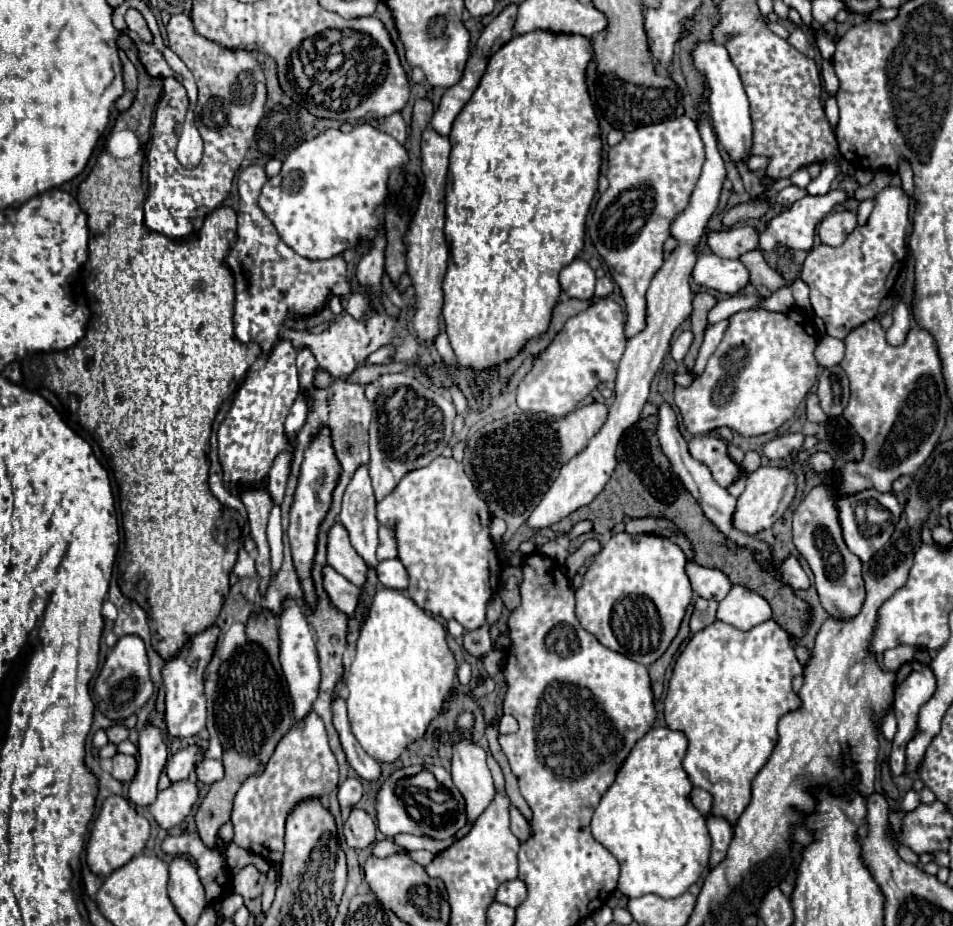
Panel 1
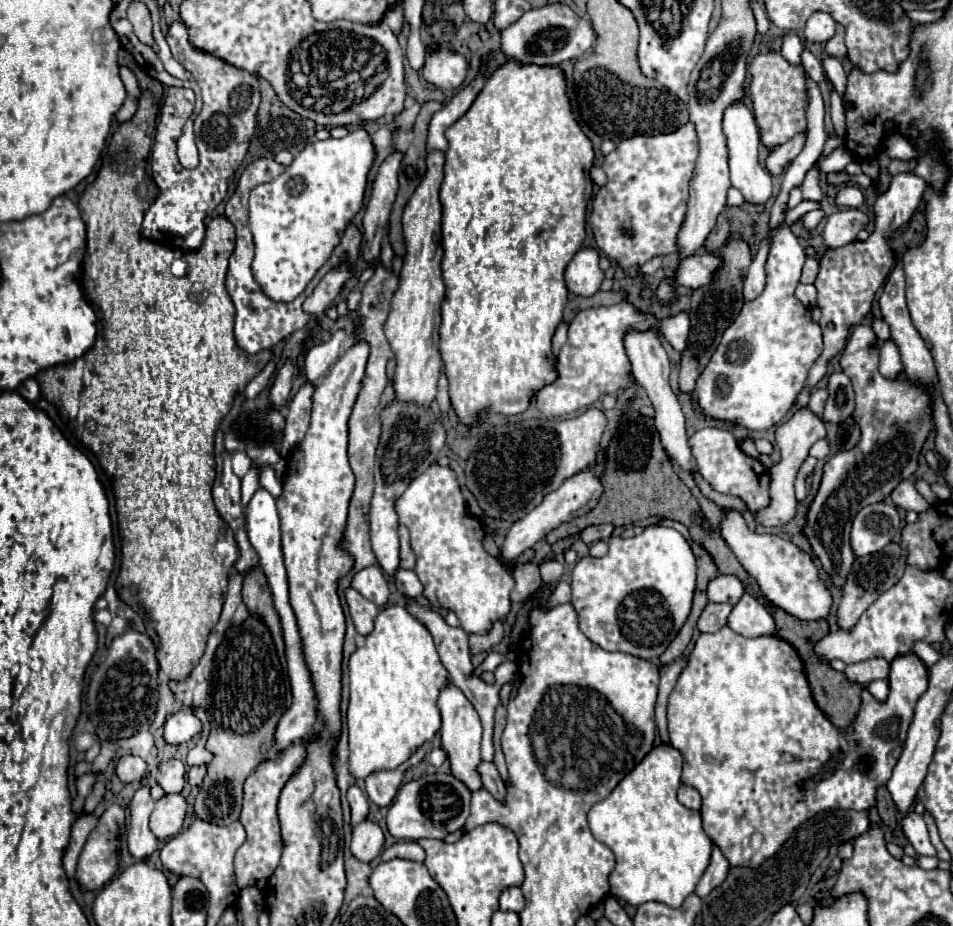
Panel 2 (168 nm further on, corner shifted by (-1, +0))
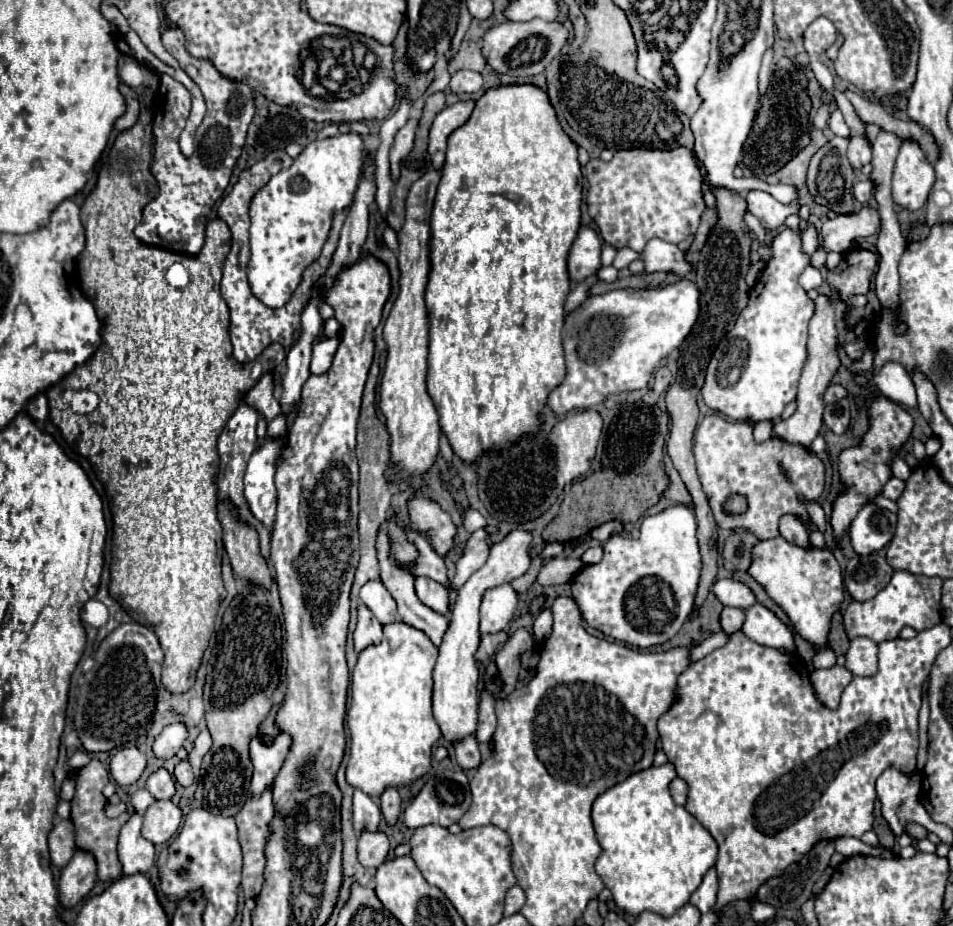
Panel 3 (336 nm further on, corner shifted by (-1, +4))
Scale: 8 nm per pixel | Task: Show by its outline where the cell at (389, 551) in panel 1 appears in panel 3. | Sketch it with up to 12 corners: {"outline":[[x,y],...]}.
{"outline":[[413,531],[407,537],[417,545],[415,575],[449,587],[443,559]]}

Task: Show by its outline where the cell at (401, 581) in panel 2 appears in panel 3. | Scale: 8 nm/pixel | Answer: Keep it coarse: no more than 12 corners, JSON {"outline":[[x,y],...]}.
{"outline":[[417,577],[423,605],[449,613],[449,591],[433,579]]}

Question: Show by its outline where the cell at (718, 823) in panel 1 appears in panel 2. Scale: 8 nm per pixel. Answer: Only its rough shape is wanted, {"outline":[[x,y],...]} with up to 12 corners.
{"outline":[[713,845],[711,863],[699,879],[695,893],[709,895],[729,871],[723,851]]}

